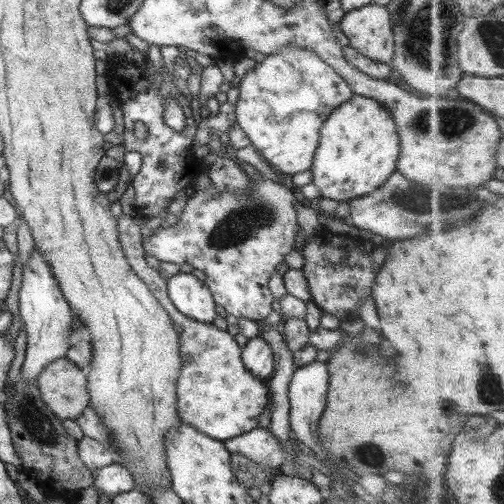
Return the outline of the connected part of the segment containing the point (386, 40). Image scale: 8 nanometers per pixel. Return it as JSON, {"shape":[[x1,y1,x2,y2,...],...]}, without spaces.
{"shape":[[369,3,345,12,337,25,347,37,349,47,371,60,391,64,393,33,389,11,384,6]]}

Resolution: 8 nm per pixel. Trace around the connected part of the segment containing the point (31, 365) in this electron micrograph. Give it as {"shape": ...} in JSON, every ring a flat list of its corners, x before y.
{"shape":[[35,248,22,268,22,279,18,289,18,311,26,335,25,360,20,368,20,374,25,379,37,380,37,376,49,363,64,357,67,352,73,332,73,313,61,294,57,281,51,275,49,265]]}

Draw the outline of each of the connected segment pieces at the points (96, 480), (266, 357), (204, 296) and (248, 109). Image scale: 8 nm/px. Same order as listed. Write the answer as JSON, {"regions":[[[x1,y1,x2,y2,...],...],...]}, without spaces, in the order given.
{"regions":[[[116,461,109,466,93,470,91,477,93,487,99,494,105,494,108,498,133,489,133,475]],[[260,336,248,339,240,353,243,366,257,379,263,380,273,370,273,352]],[[177,273,166,280,166,291,179,313,200,323,215,318,215,303,209,289,191,273]],[[287,46,275,54,259,58,255,67,247,70,239,82,239,96,234,105,235,123,259,156,279,174,297,174,309,169,313,160,313,152,317,149,319,129,329,116,329,112,349,100,352,96,349,86,338,76,328,64,309,50]]]}

